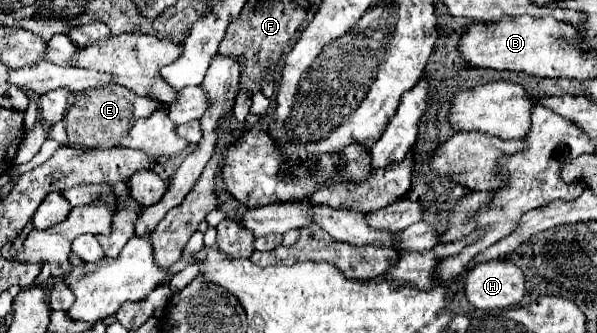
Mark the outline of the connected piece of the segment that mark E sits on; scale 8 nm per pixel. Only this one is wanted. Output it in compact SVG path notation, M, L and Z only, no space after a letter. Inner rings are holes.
M108 85L100 89L88 89L88 93L74 93L68 101L64 117L48 131L50 139L60 141L68 147L112 147L128 135L134 121L148 117L156 111L156 103L148 97L138 97L122 85Z

